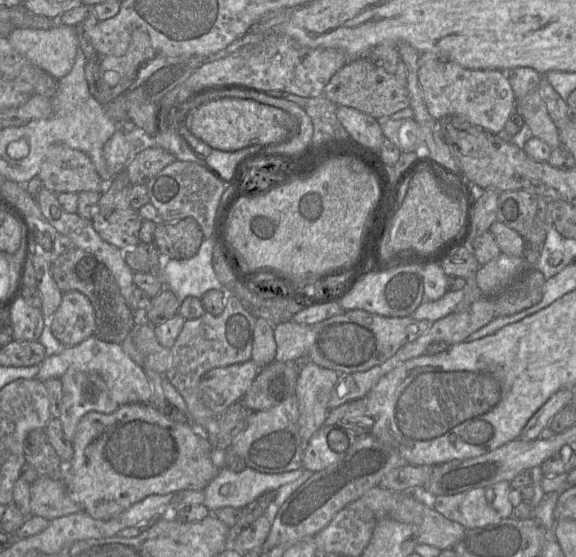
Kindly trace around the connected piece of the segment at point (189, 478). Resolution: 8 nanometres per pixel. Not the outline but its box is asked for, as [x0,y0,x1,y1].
[61,403,220,520]

